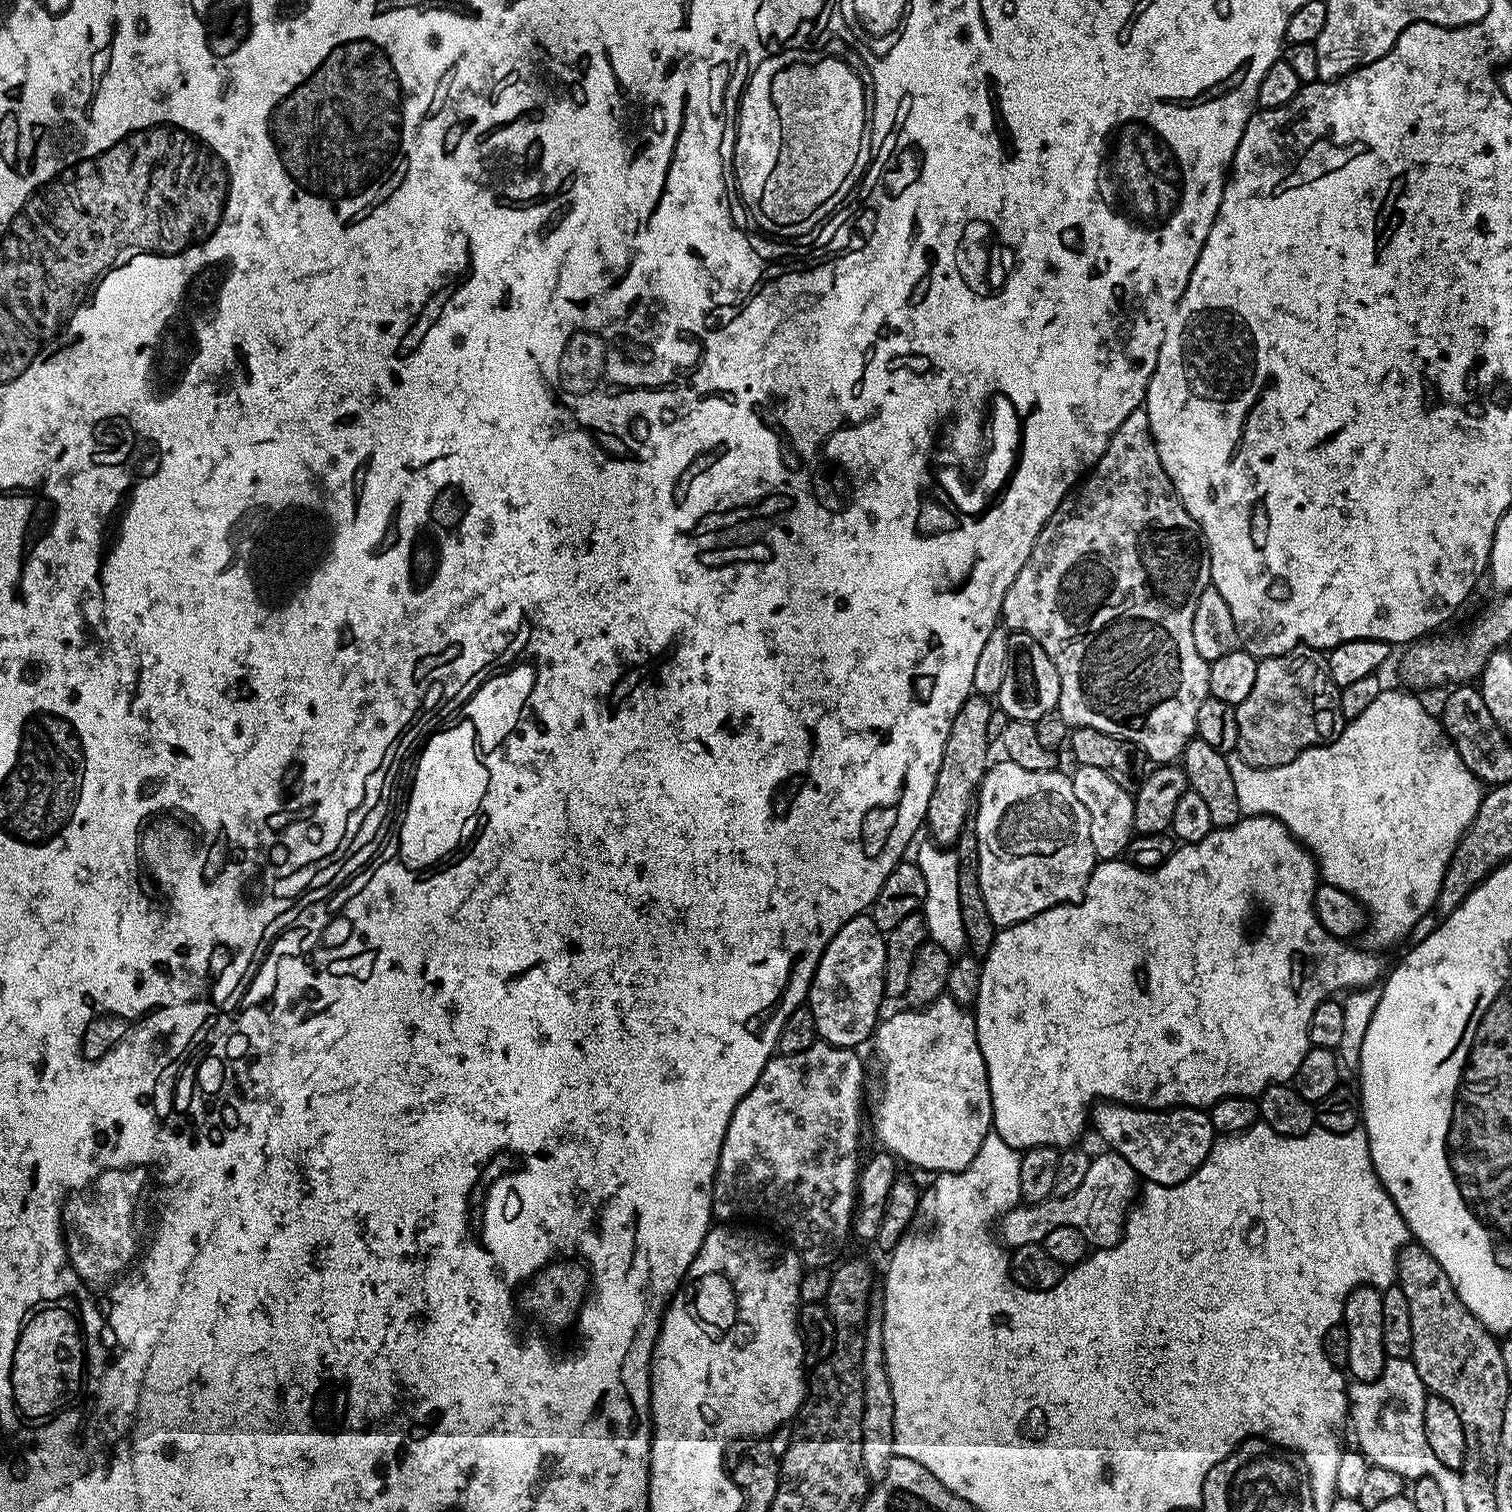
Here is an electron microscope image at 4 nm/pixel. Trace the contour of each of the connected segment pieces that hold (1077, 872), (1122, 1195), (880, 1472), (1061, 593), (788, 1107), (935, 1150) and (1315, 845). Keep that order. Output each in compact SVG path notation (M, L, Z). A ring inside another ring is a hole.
M1007 758L1001 761L989 767L979 786L974 804L974 831L986 910L990 910L990 918L996 925L1007 926L1029 920L1034 914L1042 914L1042 910L1079 900L1098 861L1094 842L1090 842L1090 814L1086 814L1086 806L1078 802L1071 779L1060 770L1039 772L1026 770Z
M1104 1150L1101 1156L1092 1156L1090 1170L1086 1170L1086 1178L1074 1194L1053 1195L1037 1204L1013 1206L1000 1217L998 1236L1009 1249L1014 1249L1027 1244L1043 1244L1046 1234L1056 1228L1076 1228L1093 1249L1112 1248L1124 1237L1124 1221L1128 1219L1128 1209L1137 1196L1138 1177L1134 1166L1130 1166L1130 1162L1126 1162L1126 1158L1117 1152Z
M883 1303L868 1307L868 1325L864 1328L862 1350L862 1460L869 1481L875 1482L886 1474L886 1466L896 1455L894 1446L894 1390L890 1390L890 1374L886 1370L886 1354L882 1342Z
M1138 407L1132 411L1130 418L1126 418L1126 422L1122 422L1122 426L1118 426L1118 430L1114 430L1102 458L1064 497L1058 510L1050 514L1046 526L1042 526L1034 542L1034 550L1030 558L1026 558L1026 566L1018 570L1010 590L1006 590L1006 598L1002 602L1002 624L1012 632L1030 634L1030 638L1034 638L1034 642L1038 642L1038 646L1042 646L1042 650L1050 654L1054 670L1058 670L1060 683L1058 711L1067 724L1072 728L1102 730L1102 734L1128 740L1135 744L1153 765L1170 764L1183 757L1185 746L1196 736L1198 709L1202 707L1202 702L1206 702L1209 698L1209 661L1204 660L1194 646L1194 610L1198 606L1198 598L1202 598L1202 590L1210 587L1211 583L1210 558L1204 535L1200 532L1200 524L1194 522L1186 506L1182 506L1180 495L1174 490L1162 466L1162 458L1158 458L1156 440L1152 436L1147 411L1143 407Z
M817 1042L811 1044L802 1054L782 1056L773 1055L766 1062L758 1082L738 1102L734 1114L730 1118L730 1126L726 1130L726 1138L722 1142L722 1150L716 1167L716 1181L712 1187L712 1211L715 1219L720 1222L732 1222L735 1216L761 1216L764 1220L776 1224L780 1216L788 1215L787 1243L800 1256L800 1263L805 1269L828 1268L837 1259L844 1239L850 1236L850 1225L854 1215L854 1201L856 1198L856 1181L862 1167L860 1156L860 1095L864 1092L864 1064L860 1061L859 1051L850 1048L839 1048L833 1044Z
M947 994L939 996L932 1004L915 1010L903 1010L893 1016L885 1015L876 1025L876 1031L871 1037L871 1047L876 1047L876 1056L884 1067L884 1085L880 1088L880 1101L876 1104L876 1136L881 1140L883 1147L896 1157L897 1161L913 1164L924 1172L939 1174L941 1172L961 1172L974 1162L974 1154L993 1131L992 1126L992 1099L990 1098L990 1086L986 1074L986 1062L982 1058L982 1050L978 1046L976 1037L976 1017L965 1005L954 1002Z
M1382 690L1374 702L1370 702L1370 707L1362 710L1358 718L1347 721L1339 736L1335 736L1330 741L1317 744L1286 762L1282 766L1273 768L1255 768L1236 753L1227 753L1230 774L1234 777L1234 790L1238 794L1238 806L1244 816L1272 816L1290 830L1292 837L1304 845L1307 851L1312 853L1312 858L1316 862L1318 876L1321 881L1338 890L1346 890L1353 898L1364 906L1364 911L1370 917L1370 932L1372 928L1372 940L1377 944L1375 947L1388 948L1391 944L1407 941L1408 935L1414 927L1418 918L1427 912L1433 911L1436 907L1436 899L1442 890L1442 878L1448 869L1450 858L1456 849L1456 843L1464 837L1464 831L1472 824L1472 819L1478 814L1482 799L1482 781L1473 774L1462 762L1462 758L1456 753L1456 749L1446 739L1442 724L1424 709L1424 704L1419 700L1419 695L1408 690L1400 692L1388 692Z

